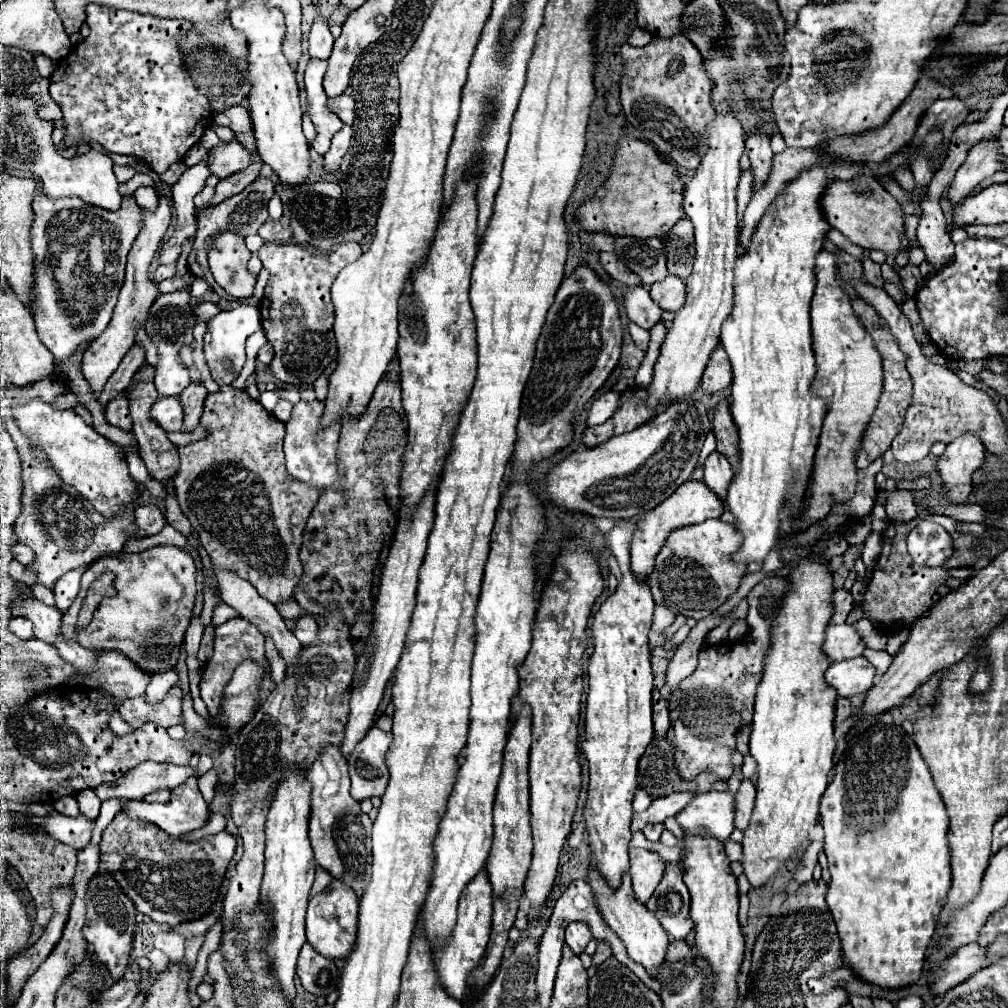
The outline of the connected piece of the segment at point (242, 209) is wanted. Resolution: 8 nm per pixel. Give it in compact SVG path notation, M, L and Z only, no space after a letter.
M258 177L254 183L250 183L242 193L222 201L220 205L216 207L210 207L200 212L200 217L197 218L197 231L196 239L194 239L194 249L188 257L188 267L190 271L196 275L196 277L204 277L208 281L208 285L222 297L222 299L228 299L228 301L236 301L236 303L250 303L250 305L258 306L260 300L264 296L264 289L269 279L269 273L266 269L260 272L256 281L256 289L254 289L254 295L250 299L232 299L228 293L220 287L214 280L208 264L208 243L216 235L216 231L222 231L222 229L232 229L234 233L238 235L254 235L258 233L260 225L266 221L268 217L268 211L266 211L266 205L270 201L270 197L274 195L274 183L266 177Z

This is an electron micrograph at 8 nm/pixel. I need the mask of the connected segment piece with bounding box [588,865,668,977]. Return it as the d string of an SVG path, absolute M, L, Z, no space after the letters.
M592 865L588 867L588 883L594 891L594 897L596 897L596 905L604 917L604 921L618 933L618 937L624 941L626 949L628 949L628 955L642 963L646 967L646 971L656 977L658 973L658 967L660 963L664 963L664 957L666 957L666 947L668 947L668 933L660 927L660 923L654 919L652 911L648 911L646 905L642 903L636 903L636 897L632 895L632 881L630 881L630 875L624 873L622 875L622 885L618 889L610 887L604 877L598 873L598 871L592 871Z

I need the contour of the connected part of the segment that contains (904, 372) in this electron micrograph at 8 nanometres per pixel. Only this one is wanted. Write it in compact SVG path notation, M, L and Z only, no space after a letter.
M854 299L852 307L854 307L856 315L862 319L866 331L872 335L874 345L880 351L882 361L884 361L884 391L882 391L880 403L878 403L878 407L874 411L874 419L870 421L870 425L868 425L868 429L864 433L862 449L856 455L856 465L862 469L868 463L872 463L874 459L882 457L890 449L892 439L900 433L906 409L912 403L912 377L908 375L908 369L906 369L906 355L900 351L896 339L892 339L892 333L888 331L888 323L884 323L884 319L880 319L880 315L876 315L876 311L872 311L872 307L868 307L868 303L864 303L862 299Z

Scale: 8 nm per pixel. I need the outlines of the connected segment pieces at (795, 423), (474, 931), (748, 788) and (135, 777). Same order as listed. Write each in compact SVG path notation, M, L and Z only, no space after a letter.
M842 159L802 171L794 183L790 183L778 199L772 201L772 207L768 207L756 227L756 235L752 235L748 251L736 261L734 307L732 315L724 321L720 335L732 363L734 381L730 413L740 435L740 471L734 475L726 497L728 509L738 519L736 529L744 535L742 547L732 557L736 563L764 563L768 551L778 543L782 505L790 503L792 509L802 505L826 411L824 401L812 393L816 359L810 331L810 301L816 287L814 259L822 251L822 243L832 229L820 215L820 191L824 191L824 183L828 183L828 179L852 179L862 173L864 167L860 163Z
M480 871L480 875L476 875L476 879L468 883L468 887L464 887L458 903L458 921L452 931L452 939L448 939L448 943L444 945L444 951L436 955L436 969L444 989L460 1001L464 999L464 993L468 989L466 977L480 963L484 955L484 949L490 937L490 927L492 927L492 885L488 881L486 871Z
M744 779L736 793L736 829L740 829L740 831L746 831L746 827L748 827L750 813L754 809L754 797L756 797L756 789L754 789L752 781Z
M146 761L120 777L116 783L106 783L94 789L98 799L142 799L146 793L152 793L156 789L176 789L180 783L186 781L186 777L196 775L196 769L192 767L178 767L170 763L154 763Z

